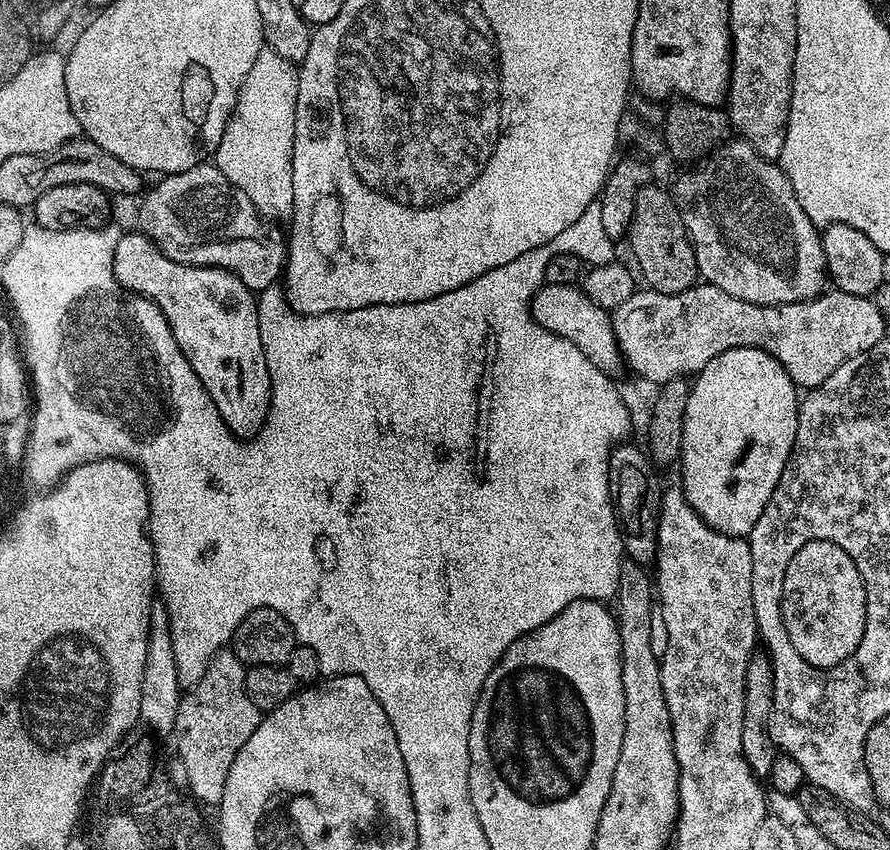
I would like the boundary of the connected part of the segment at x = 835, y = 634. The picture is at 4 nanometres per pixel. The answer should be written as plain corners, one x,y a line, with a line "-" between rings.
814,540
794,554
784,574
780,599
791,645
816,669
833,668
857,649
868,617
865,584
850,554
829,540

